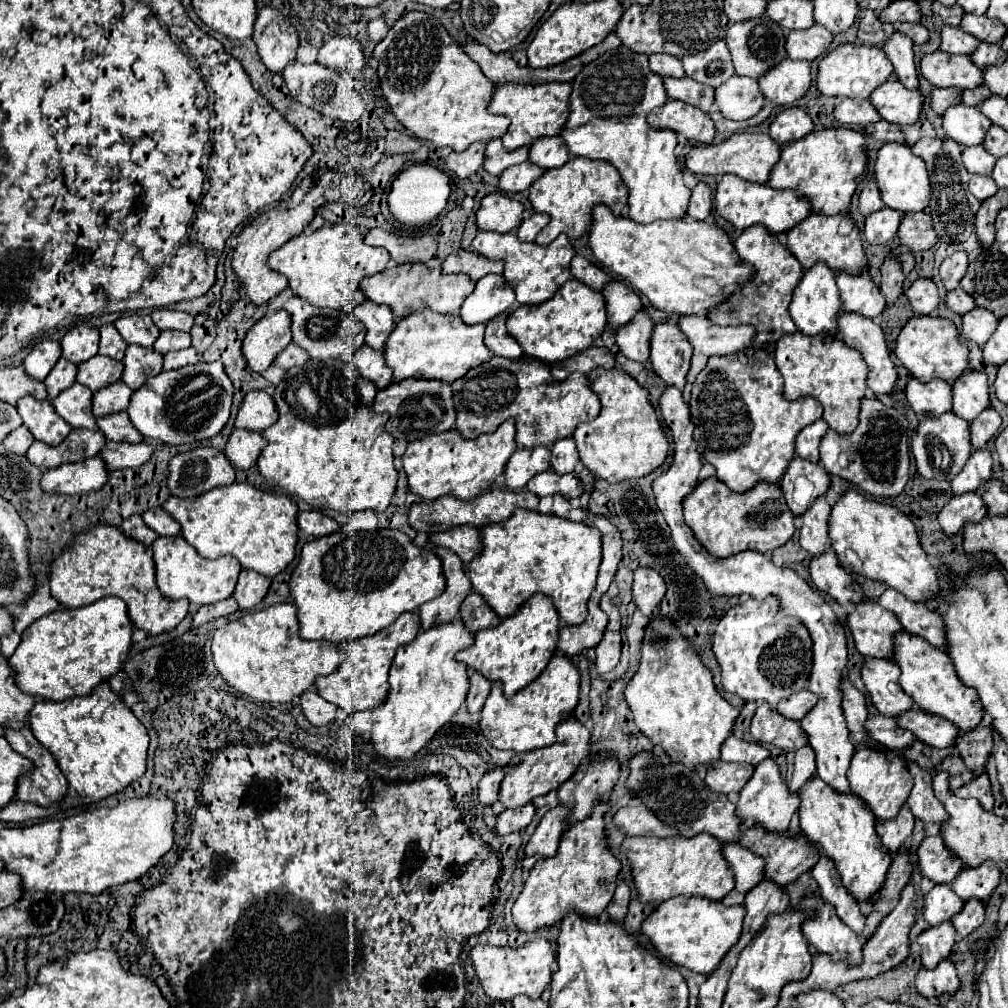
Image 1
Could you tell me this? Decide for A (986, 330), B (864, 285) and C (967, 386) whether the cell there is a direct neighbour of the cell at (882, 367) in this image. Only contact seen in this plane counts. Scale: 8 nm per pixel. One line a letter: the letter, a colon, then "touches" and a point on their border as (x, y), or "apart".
A: apart
B: touches (859, 313)
C: apart

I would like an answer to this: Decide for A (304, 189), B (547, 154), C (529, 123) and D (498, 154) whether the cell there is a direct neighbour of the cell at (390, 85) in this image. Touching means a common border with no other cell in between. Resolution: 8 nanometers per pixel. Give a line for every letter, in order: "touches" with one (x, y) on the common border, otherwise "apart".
A: apart
B: apart
C: touches (498, 113)
D: touches (493, 137)

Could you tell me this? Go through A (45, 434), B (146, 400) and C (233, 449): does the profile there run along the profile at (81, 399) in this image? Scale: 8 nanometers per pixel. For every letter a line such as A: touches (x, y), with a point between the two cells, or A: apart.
A: touches (60, 416)
B: apart
C: apart

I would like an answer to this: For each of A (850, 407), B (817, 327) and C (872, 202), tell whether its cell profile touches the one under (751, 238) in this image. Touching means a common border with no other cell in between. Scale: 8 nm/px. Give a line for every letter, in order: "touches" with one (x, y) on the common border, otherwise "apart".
A: touches (783, 335)
B: touches (789, 302)
C: apart

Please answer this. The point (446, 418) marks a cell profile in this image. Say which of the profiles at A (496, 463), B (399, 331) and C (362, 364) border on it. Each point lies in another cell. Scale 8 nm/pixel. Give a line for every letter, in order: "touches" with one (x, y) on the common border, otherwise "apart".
A: touches (431, 436)
B: touches (423, 378)
C: touches (386, 386)

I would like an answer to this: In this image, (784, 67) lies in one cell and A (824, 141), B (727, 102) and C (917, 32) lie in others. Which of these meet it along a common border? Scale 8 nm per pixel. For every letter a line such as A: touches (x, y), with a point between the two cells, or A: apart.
A: apart
B: touches (760, 90)
C: apart

